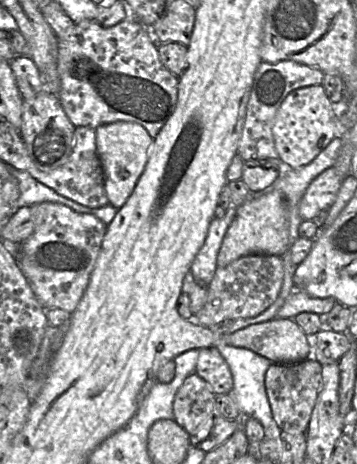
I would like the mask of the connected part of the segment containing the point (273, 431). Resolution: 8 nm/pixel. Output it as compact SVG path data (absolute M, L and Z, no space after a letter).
M223 334L216 342L216 347L220 354L226 360L233 376L232 394L236 403L245 417L252 417L257 419L263 426L265 437L268 439L281 439L282 430L277 425L269 403L266 386L265 374L272 364L272 362L249 349L234 347L225 342L225 335Z

